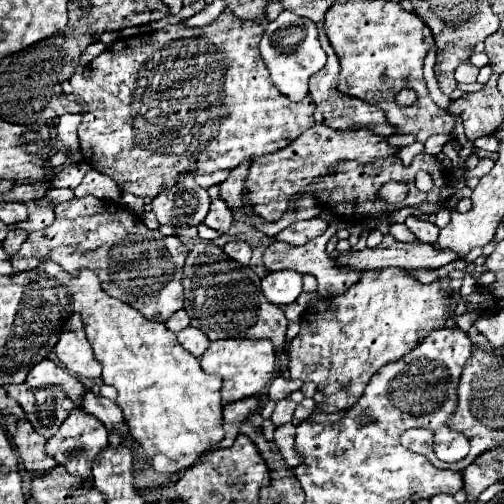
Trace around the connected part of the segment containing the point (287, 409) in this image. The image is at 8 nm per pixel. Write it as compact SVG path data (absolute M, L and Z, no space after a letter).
M284 398L284 400L280 400L278 404L276 404L276 408L274 408L274 414L272 414L272 424L278 428L278 426L282 426L282 424L288 424L290 420L292 420L292 416L294 416L294 410L296 410L296 402L292 402L292 400L288 400L288 398Z

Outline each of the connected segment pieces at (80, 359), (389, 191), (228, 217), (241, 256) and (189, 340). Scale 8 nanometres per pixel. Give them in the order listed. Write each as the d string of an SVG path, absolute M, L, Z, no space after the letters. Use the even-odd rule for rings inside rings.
M84 328L64 332L56 344L56 356L72 374L82 378L100 378L102 364L94 358Z
M389 181L380 188L378 196L386 204L400 204L408 196L408 186L402 182Z
M220 198L212 200L210 212L208 212L204 224L206 224L208 228L220 230L220 232L228 232L228 228L230 228L232 222L234 222L234 218L232 218L232 212L230 212L230 208L226 206L226 202L220 200Z
M228 242L224 246L224 252L226 252L228 258L240 262L242 266L248 266L250 256L252 256L252 250L250 250L250 246L246 242Z
M188 326L182 332L178 332L178 342L184 350L188 350L192 356L202 356L206 352L206 348L210 346L210 340L206 338L204 332Z

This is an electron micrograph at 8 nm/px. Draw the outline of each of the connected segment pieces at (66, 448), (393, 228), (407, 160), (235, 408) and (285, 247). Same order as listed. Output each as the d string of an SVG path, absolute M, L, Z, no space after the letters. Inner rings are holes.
M72 410L72 416L64 420L58 434L46 442L46 454L56 460L56 464L64 466L68 474L78 476L84 488L92 488L92 464L96 456L108 446L108 432L100 420L86 414L84 410Z
M390 224L390 234L404 238L404 242L414 242L416 236L406 228L406 224Z
M415 141L413 144L400 148L400 152L396 154L400 158L405 166L410 165L413 158L419 153L424 151L424 144Z
M256 396L252 398L244 398L240 402L232 402L228 406L224 406L224 430L226 430L226 446L230 448L236 440L236 436L240 434L240 424L244 420L248 420L248 416L252 412L256 412L260 406L260 400Z
M328 228L322 236L310 240L308 244L304 246L290 246L286 242L272 242L266 250L264 250L264 266L274 272L274 270L294 270L294 272L300 272L300 274L312 274L316 276L318 280L318 294L322 298L334 298L334 296L340 296L344 294L352 284L356 284L360 280L360 272L356 270L350 270L350 268L344 268L340 264L336 264L328 252L326 252L326 240L330 240L330 236L334 234L332 228Z

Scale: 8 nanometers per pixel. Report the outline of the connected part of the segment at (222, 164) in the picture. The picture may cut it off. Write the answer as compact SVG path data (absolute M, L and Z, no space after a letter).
M224 10L212 24L200 28L200 30L190 30L182 24L168 24L162 30L152 30L140 36L132 36L128 38L124 44L112 44L108 46L100 56L96 56L80 74L74 74L70 78L70 84L74 88L74 94L78 98L84 100L84 104L88 106L88 114L84 114L84 120L78 126L78 138L80 138L80 150L82 150L82 158L86 164L90 164L94 170L108 174L120 188L120 192L130 192L138 198L154 198L160 190L164 190L166 186L172 186L178 180L178 174L182 172L196 172L196 174L212 174L216 170L222 168L236 168L238 164L264 156L264 154L272 154L276 150L286 148L290 142L294 142L304 130L312 128L314 122L314 100L308 96L302 102L290 102L290 98L284 98L284 94L280 94L280 90L276 90L276 86L272 84L270 76L268 76L268 68L260 56L258 44L260 38L264 34L264 24L262 22L252 22L252 20L238 20L230 10Z

